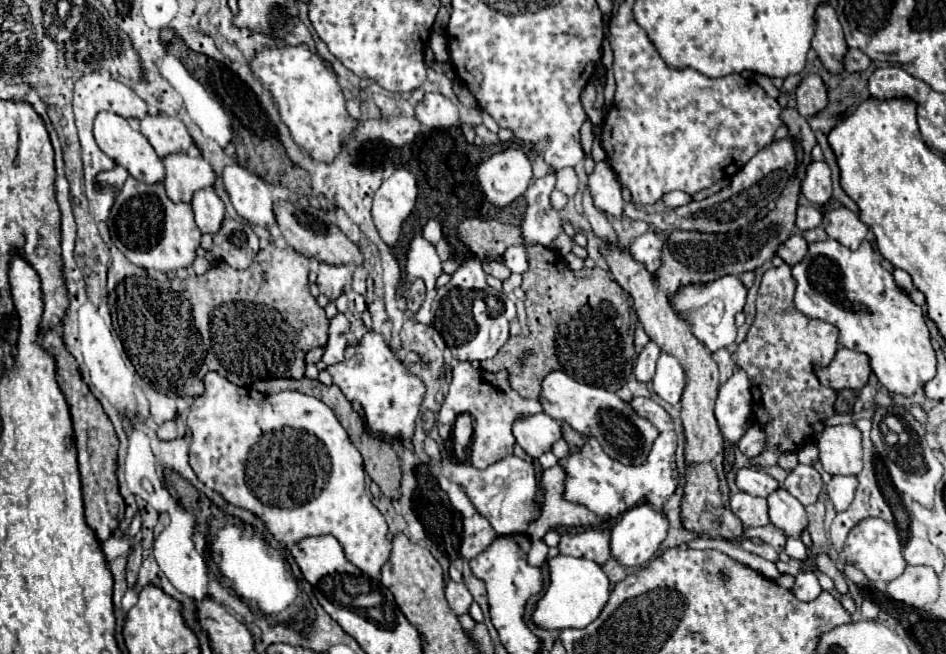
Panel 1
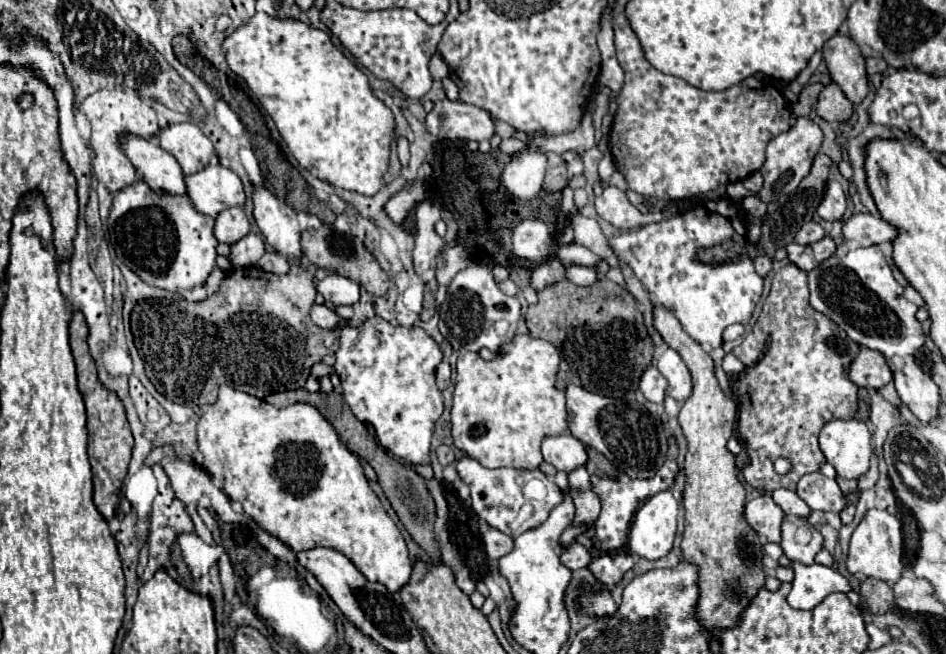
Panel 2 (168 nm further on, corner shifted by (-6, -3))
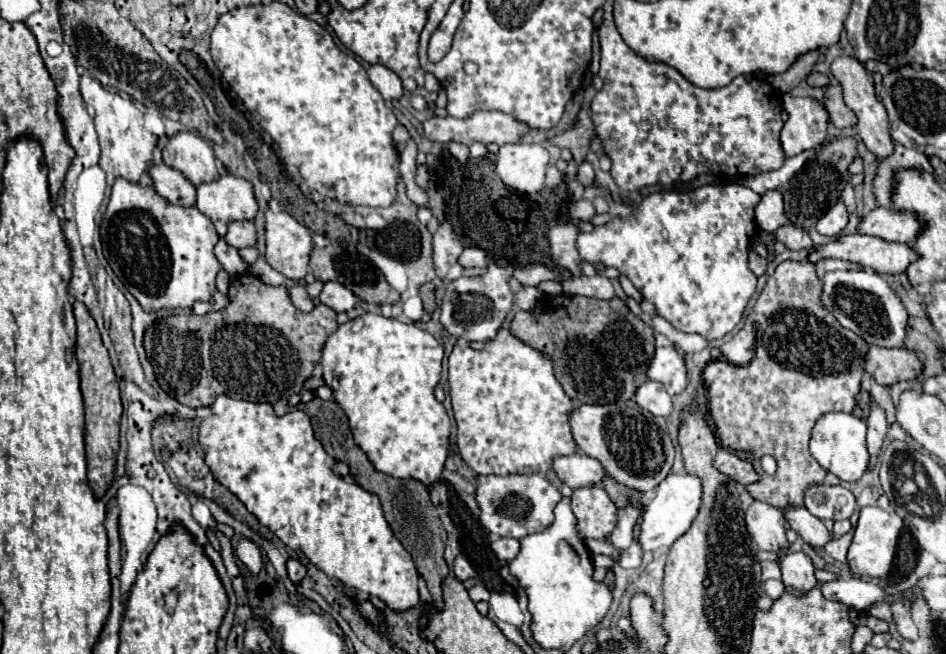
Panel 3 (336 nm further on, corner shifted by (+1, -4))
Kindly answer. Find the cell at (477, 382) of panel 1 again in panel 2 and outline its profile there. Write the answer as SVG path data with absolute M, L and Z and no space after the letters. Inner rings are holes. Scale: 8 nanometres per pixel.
M515 335L513 343L501 349L503 355L497 355L493 361L483 361L479 353L463 353L457 361L457 383L451 409L451 437L453 445L465 455L477 459L487 469L515 467L515 469L535 469L543 461L539 443L547 435L559 435L567 431L567 411L565 395L555 389L555 375L559 369L559 351L543 339L529 335ZM473 427L485 427L485 433L479 437L471 435Z

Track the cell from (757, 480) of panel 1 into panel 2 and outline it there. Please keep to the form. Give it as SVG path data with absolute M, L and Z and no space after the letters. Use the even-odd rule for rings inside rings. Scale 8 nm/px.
M775 489L771 493L773 501L789 515L801 515L801 517L809 517L809 507L805 501L799 499L799 495L795 491L789 491L789 489Z

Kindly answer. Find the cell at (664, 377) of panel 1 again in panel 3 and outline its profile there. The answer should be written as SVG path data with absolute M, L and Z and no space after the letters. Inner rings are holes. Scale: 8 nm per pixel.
M676 346L656 348L656 354L648 368L648 378L664 384L670 396L684 392L688 386L686 354L682 354Z

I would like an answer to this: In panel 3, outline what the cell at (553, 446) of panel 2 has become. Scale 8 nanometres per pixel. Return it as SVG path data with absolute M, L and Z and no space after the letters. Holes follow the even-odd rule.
M582 452L556 458L552 468L556 470L558 478L564 484L568 484L572 490L586 488L586 486L600 486L602 480L608 476L598 460L592 460Z

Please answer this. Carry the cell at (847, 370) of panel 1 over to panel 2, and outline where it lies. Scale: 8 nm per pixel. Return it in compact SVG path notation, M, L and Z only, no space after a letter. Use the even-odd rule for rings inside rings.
M861 349L859 355L849 365L849 379L857 387L865 389L881 389L891 381L891 369L887 367L883 355L879 351Z

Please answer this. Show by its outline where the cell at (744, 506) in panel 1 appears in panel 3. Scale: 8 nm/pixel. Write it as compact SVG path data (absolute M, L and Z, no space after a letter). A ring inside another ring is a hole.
M754 500L752 506L746 510L746 528L762 550L780 552L790 548L786 540L784 512L780 508Z

